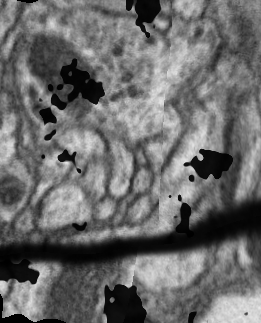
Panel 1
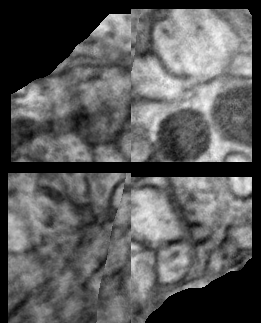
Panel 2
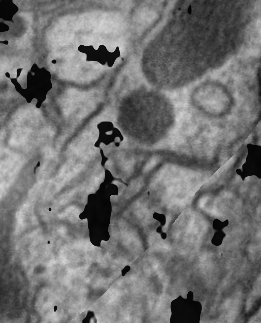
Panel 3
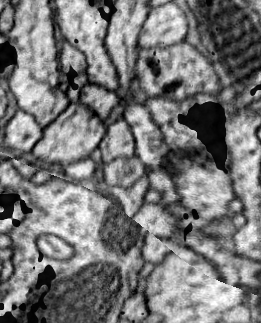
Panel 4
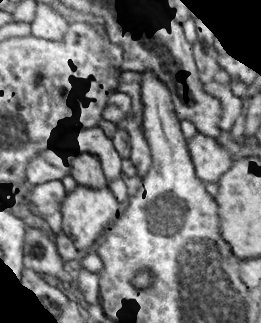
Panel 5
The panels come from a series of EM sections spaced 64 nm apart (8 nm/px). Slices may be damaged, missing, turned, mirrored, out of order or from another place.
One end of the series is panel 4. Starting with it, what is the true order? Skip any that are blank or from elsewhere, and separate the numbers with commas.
4, 2, 3, 5, 1

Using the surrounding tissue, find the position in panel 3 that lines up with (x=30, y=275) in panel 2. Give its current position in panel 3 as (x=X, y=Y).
(x=131, y=285)

